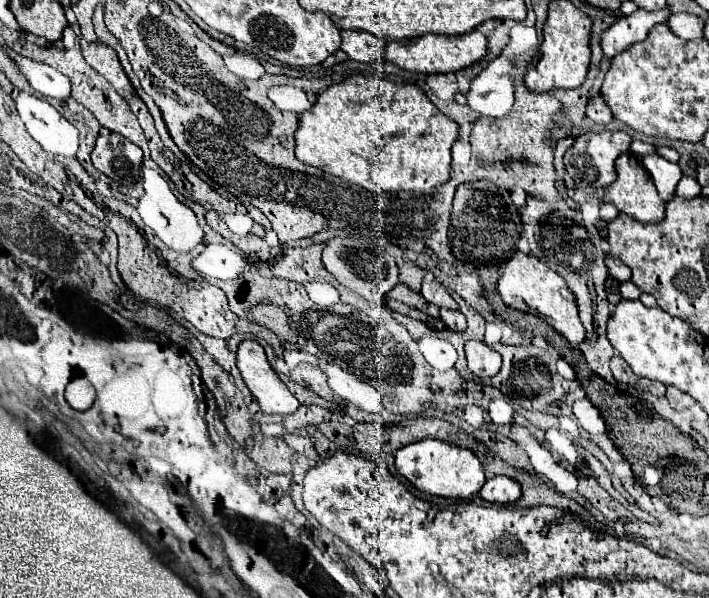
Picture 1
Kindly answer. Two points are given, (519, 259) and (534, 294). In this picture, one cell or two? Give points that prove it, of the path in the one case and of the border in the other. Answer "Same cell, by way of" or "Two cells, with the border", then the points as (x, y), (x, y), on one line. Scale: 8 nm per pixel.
Same cell, by way of (528, 276)

